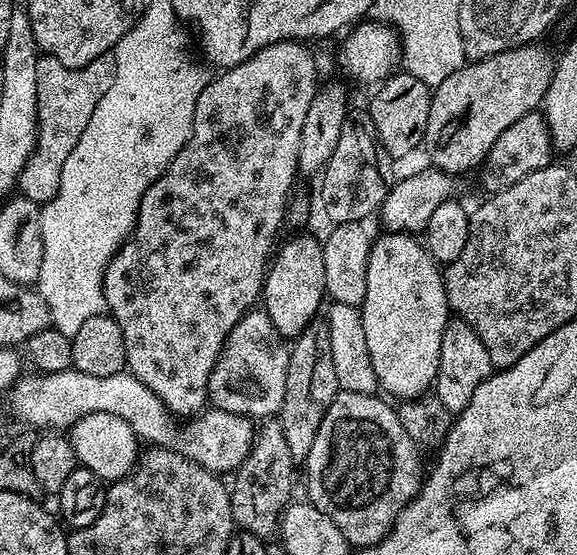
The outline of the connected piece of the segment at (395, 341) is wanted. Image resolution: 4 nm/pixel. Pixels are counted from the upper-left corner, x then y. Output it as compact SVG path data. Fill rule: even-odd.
M400 266L386 280L366 280L362 324L366 328L370 364L374 364L377 383L383 389L385 386L393 399L417 399L435 383L442 336L449 321L448 301L422 298L422 286Z

